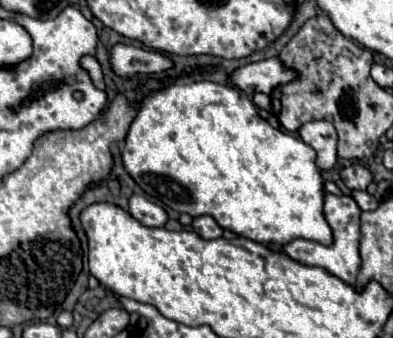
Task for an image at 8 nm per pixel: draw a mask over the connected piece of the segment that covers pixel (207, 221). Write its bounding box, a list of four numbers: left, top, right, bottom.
[191,215,223,239]

